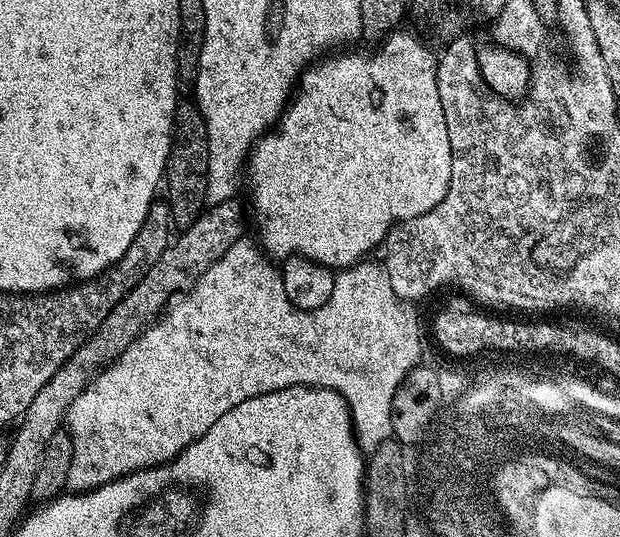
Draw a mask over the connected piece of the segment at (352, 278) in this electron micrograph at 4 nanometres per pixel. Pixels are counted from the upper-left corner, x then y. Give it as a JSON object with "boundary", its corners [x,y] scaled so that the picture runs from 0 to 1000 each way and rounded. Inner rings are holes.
{"boundary":[[[371,477],[371,492],[358,492],[355,503],[348,495],[335,495],[316,525],[316,533],[308,544],[302,544],[298,553],[289,557],[256,594],[242,605],[234,618],[184,669],[182,678],[166,685],[153,700],[140,723],[116,749],[116,756],[106,765],[105,795],[116,816],[116,868],[110,868],[110,890],[106,909],[119,916],[147,916],[150,909],[168,905],[195,886],[213,883],[223,872],[248,872],[255,864],[268,864],[274,857],[282,857],[310,823],[316,823],[348,786],[348,778],[356,778],[374,764],[390,745],[413,741],[413,734],[432,734],[447,723],[469,723],[479,715],[497,715],[502,723],[532,723],[545,730],[558,745],[560,756],[629,756],[629,730],[637,730],[635,715],[644,715],[652,708],[656,695],[655,685],[668,676],[668,663],[674,663],[674,641],[677,615],[674,613],[674,590],[666,579],[660,581],[656,568],[632,540],[632,525],[626,518],[621,497],[615,490],[590,492],[597,488],[579,488],[566,499],[553,499],[539,516],[539,542],[524,570],[510,574],[502,581],[492,581],[482,574],[474,574],[465,555],[465,547],[455,542],[455,529],[426,529],[416,514],[390,514],[387,507],[377,510],[377,480]]]}

